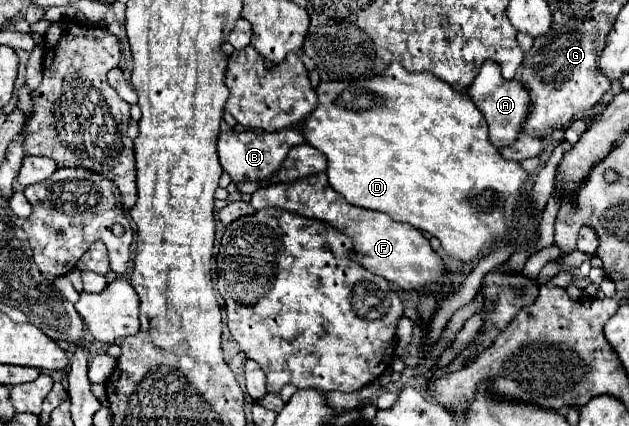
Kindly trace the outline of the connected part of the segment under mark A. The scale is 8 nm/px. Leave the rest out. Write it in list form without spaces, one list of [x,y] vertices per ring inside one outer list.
[[[486,61],[482,65],[480,73],[476,75],[476,79],[472,81],[472,85],[468,87],[468,97],[482,111],[482,115],[488,123],[490,143],[498,149],[512,145],[512,141],[516,141],[516,137],[522,129],[524,117],[528,115],[528,91],[516,79],[504,81],[504,77],[500,73],[500,65],[496,65],[494,61]]]

